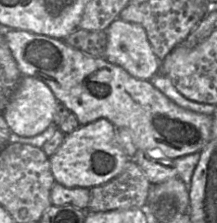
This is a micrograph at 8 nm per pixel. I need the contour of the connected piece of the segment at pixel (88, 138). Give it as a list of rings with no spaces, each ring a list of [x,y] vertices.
[[[100,118],[67,134],[49,161],[55,182],[68,188],[91,189],[121,174],[129,157],[118,142],[118,129],[109,120]]]

